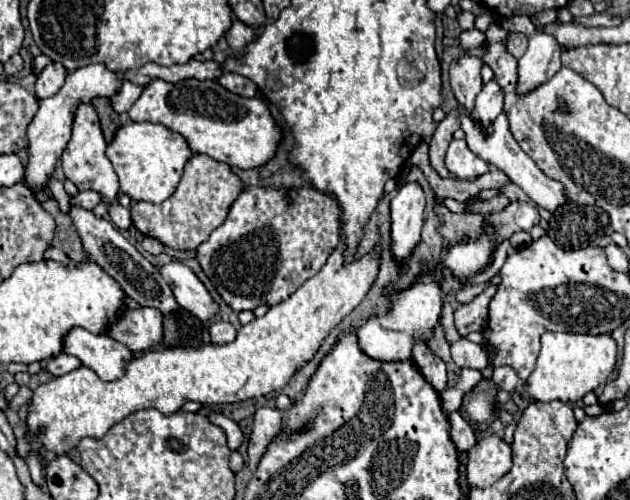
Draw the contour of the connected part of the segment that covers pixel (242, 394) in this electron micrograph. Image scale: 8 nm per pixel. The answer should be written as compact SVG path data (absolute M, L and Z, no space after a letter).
M338 246L316 276L306 280L294 294L290 294L280 304L270 306L270 310L262 318L254 318L250 324L242 326L238 330L236 340L230 344L202 344L198 348L174 346L158 352L156 350L146 352L142 356L132 358L126 366L124 376L118 378L116 382L104 382L96 376L94 370L80 366L70 374L52 378L50 382L38 386L34 390L32 402L26 412L26 434L36 446L44 446L46 450L52 450L56 456L62 456L68 454L72 446L76 446L82 438L100 440L110 426L144 408L156 408L168 416L178 412L188 400L200 404L234 404L282 390L296 374L296 370L314 358L314 354L318 352L320 344L330 334L330 330L336 328L342 322L342 318L350 314L364 300L376 274L378 274L378 256L368 254L362 260L354 260L348 266L344 266L342 248Z

